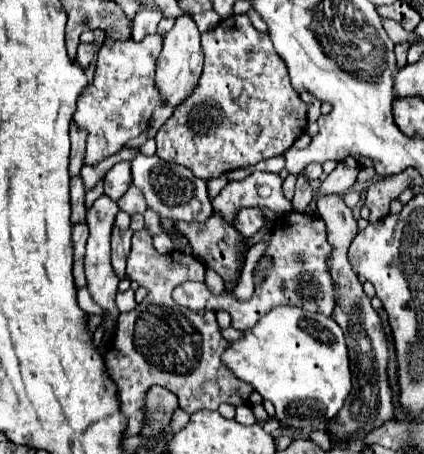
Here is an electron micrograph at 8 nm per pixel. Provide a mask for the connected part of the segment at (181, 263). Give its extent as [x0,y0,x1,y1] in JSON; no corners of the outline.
[106,230,252,436]

